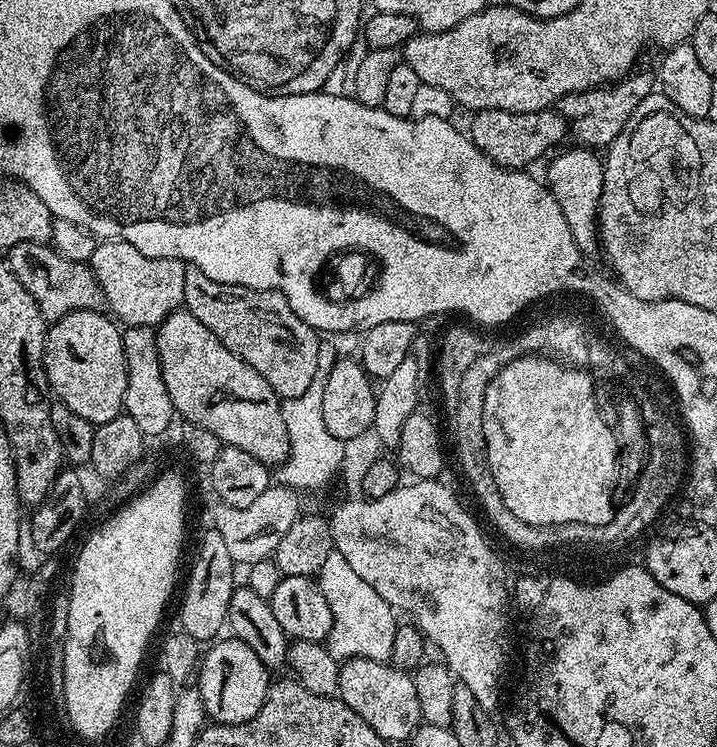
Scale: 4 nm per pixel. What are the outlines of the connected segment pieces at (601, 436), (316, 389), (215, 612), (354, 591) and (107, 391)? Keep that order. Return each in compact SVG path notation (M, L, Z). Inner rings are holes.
M530 355L520 356L516 360L511 360L509 364L504 364L498 370L496 376L489 382L486 386L486 398L484 399L484 405L482 406L482 430L485 431L485 454L488 456L489 469L492 472L493 480L497 484L498 492L502 496L502 502L506 504L506 509L510 510L514 517L520 518L522 522L529 524L531 528L542 528L546 529L552 527L555 524L564 524L568 522L580 522L586 523L587 525L602 526L606 522L612 520L614 503L612 504L612 499L614 499L614 493L608 488L608 483L612 480L612 443L617 439L614 434L610 434L602 426L598 426L598 418L596 417L596 407L590 408L588 410L588 398L586 398L586 390L584 386L580 386L580 380L564 380L558 376L558 372L554 370L555 365L548 364L547 362L540 361L539 358L532 358Z
M317 374L307 387L306 394L298 394L298 398L290 398L281 403L282 422L286 422L286 434L290 434L290 454L275 469L274 476L289 488L324 488L344 464L345 441L334 438L330 430L326 430L326 426L318 422L323 389L324 376Z
M209 530L200 540L200 549L196 552L192 573L189 574L188 585L184 588L184 601L180 604L179 627L195 640L212 642L225 631L232 590L238 584L232 571L234 565L230 558L230 546L225 545L222 534Z
M335 550L326 558L318 583L330 606L332 629L326 643L334 659L343 662L351 656L365 656L371 660L391 661L398 616L386 598L382 598L370 582L362 582L350 562Z
M78 310L51 321L44 337L44 369L51 395L59 403L70 406L78 418L86 418L93 426L108 423L124 412L126 398L126 354L122 350L121 329L115 319L104 312Z

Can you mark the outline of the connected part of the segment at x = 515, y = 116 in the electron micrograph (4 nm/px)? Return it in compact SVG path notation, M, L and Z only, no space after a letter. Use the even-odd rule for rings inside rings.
M552 108L541 112L507 112L506 110L482 110L471 117L472 125L466 128L474 146L482 150L495 164L509 170L524 170L531 160L547 157L566 136L566 124Z

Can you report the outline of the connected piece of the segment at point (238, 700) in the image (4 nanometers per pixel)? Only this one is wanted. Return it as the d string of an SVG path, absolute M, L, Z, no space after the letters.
M235 638L224 639L217 639L209 647L213 648L203 653L198 665L198 687L202 694L204 714L209 721L218 724L250 722L250 718L262 710L262 702L266 702L270 670L262 658L258 658L258 654L246 646L246 642Z

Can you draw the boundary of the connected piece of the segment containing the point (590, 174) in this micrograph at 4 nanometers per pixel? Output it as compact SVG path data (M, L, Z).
M583 146L571 147L565 152L557 151L547 161L549 164L546 183L551 188L558 206L562 206L562 214L566 218L566 226L570 226L570 234L574 234L574 242L580 247L581 253L588 254L597 251L598 248L598 217L604 181L604 162L593 149Z

